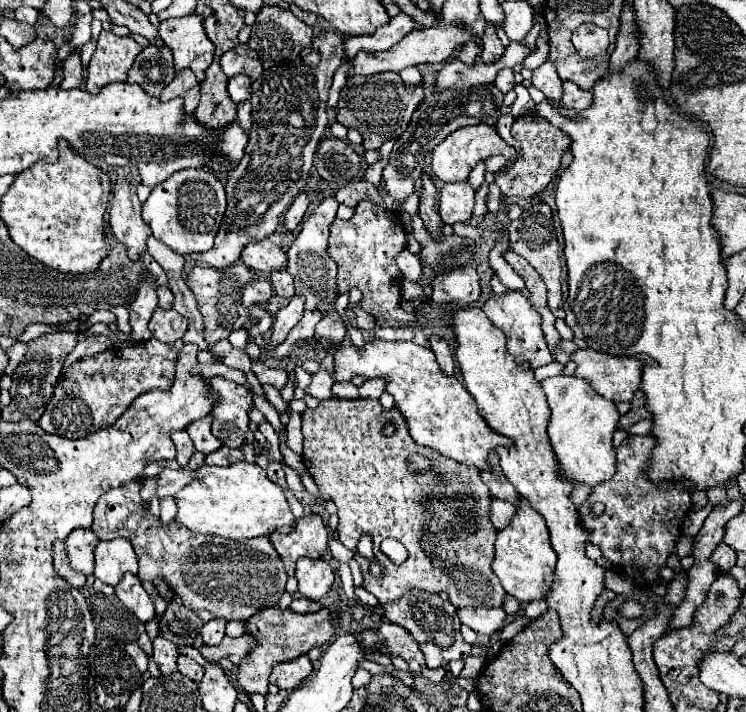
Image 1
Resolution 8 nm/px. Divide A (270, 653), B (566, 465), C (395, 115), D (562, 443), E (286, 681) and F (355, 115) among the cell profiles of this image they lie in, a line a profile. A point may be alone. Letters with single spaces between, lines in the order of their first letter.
A
B D
C F
E

